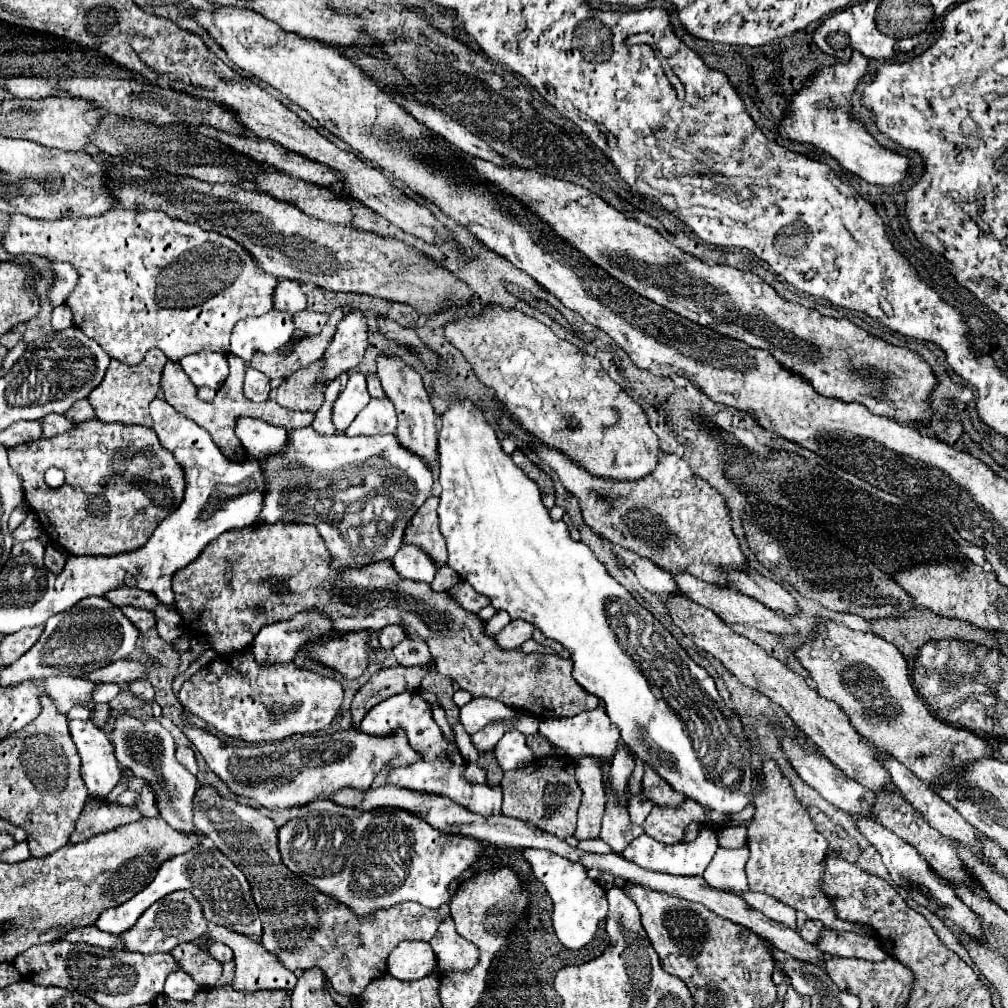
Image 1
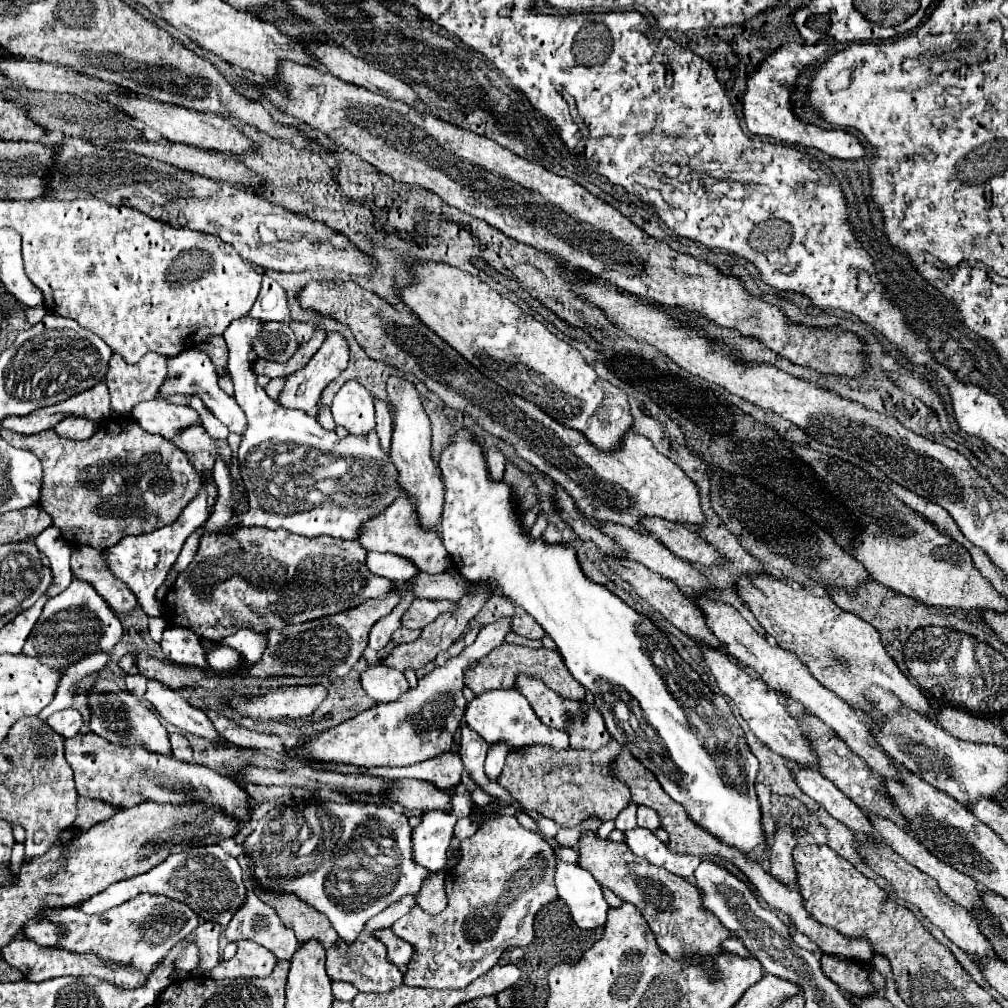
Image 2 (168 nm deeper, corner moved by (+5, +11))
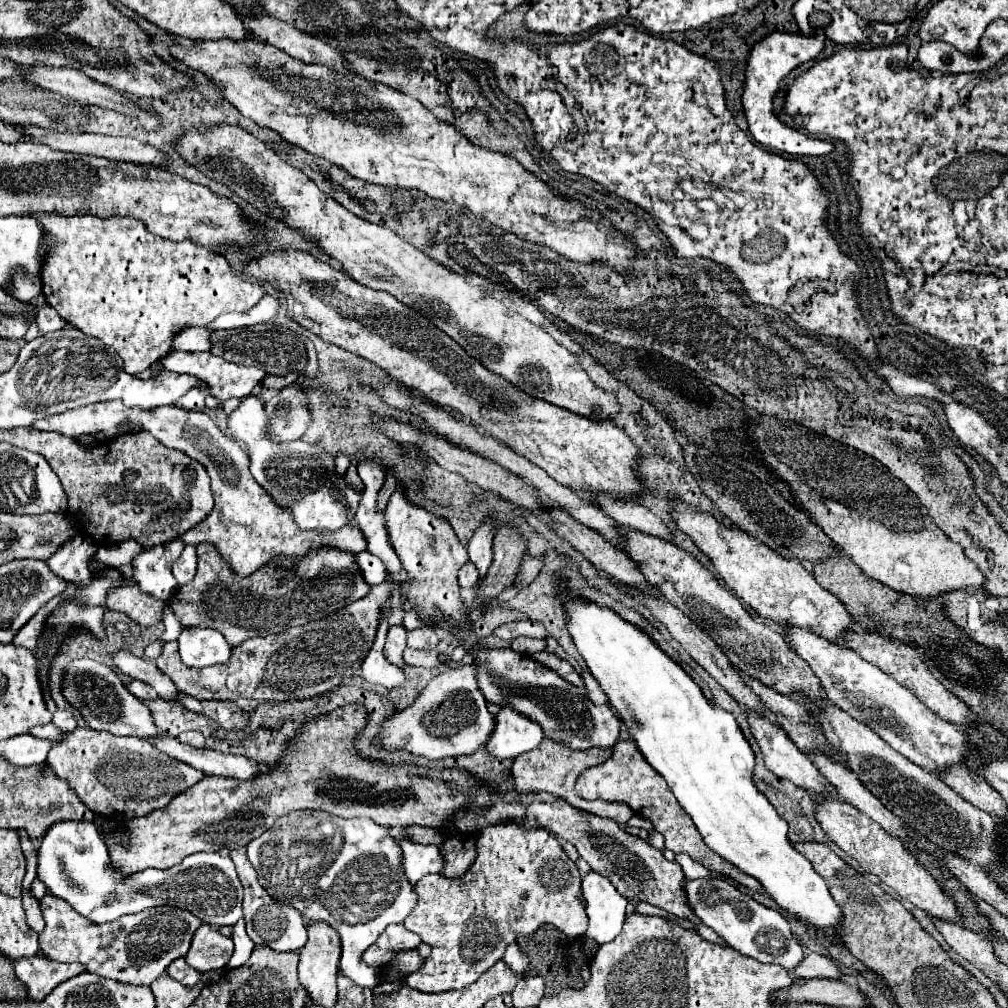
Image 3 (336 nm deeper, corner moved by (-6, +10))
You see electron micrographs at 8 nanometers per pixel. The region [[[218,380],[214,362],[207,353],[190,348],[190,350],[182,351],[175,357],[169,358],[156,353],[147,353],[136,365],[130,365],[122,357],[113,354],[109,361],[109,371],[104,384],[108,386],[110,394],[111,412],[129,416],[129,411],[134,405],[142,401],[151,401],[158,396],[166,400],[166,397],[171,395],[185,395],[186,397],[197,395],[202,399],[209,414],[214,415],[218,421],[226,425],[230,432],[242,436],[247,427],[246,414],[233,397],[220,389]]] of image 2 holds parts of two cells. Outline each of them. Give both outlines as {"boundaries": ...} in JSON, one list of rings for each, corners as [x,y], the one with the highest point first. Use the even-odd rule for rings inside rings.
{"boundaries":[[[[190,348],[190,350],[178,353],[175,357],[167,358],[167,375],[158,395],[164,400],[171,395],[185,395],[186,397],[197,395],[202,399],[202,403],[209,414],[214,415],[218,421],[226,425],[230,432],[232,431],[242,436],[247,427],[246,414],[240,409],[233,397],[220,389],[218,380],[214,362],[208,357],[207,353],[204,353],[203,350]]],[[[147,353],[143,355],[139,363],[130,365],[126,363],[117,354],[113,354],[109,361],[109,371],[104,381],[108,386],[111,398],[111,412],[123,416],[129,416],[129,411],[142,401],[151,401],[151,399],[158,398],[159,389],[164,383],[167,375],[167,358],[156,353]]]]}

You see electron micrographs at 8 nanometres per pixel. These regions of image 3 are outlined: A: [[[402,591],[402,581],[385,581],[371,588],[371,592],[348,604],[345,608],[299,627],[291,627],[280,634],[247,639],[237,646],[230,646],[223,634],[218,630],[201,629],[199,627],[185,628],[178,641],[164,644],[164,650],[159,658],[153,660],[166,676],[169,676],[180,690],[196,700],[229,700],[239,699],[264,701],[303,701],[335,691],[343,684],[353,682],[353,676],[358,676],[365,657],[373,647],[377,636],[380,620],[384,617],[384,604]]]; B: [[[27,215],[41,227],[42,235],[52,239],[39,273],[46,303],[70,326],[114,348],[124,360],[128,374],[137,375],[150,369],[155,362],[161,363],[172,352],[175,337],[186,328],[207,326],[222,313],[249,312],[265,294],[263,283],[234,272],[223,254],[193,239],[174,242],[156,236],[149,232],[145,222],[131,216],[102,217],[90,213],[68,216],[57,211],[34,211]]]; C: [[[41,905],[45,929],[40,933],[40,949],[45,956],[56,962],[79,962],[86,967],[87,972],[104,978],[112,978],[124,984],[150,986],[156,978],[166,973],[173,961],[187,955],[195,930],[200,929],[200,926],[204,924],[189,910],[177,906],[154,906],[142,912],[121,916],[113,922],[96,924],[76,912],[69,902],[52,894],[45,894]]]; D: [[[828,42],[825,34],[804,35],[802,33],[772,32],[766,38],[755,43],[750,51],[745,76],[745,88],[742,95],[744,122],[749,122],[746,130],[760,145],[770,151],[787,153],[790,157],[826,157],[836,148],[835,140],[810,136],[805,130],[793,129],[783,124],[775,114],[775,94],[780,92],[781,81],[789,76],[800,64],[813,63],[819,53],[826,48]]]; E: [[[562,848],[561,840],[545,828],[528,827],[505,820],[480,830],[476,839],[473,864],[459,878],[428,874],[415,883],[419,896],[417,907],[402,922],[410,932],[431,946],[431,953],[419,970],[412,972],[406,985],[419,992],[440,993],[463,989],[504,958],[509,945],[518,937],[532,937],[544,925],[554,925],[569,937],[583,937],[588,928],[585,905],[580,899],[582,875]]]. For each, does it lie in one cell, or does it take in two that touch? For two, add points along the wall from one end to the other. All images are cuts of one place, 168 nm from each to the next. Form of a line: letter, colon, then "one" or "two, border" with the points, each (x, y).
A: two, border (178, 641), (177, 653), (180, 659), (193, 667), (225, 663), (230, 657), (233, 647)
B: one
C: one
D: one
E: one

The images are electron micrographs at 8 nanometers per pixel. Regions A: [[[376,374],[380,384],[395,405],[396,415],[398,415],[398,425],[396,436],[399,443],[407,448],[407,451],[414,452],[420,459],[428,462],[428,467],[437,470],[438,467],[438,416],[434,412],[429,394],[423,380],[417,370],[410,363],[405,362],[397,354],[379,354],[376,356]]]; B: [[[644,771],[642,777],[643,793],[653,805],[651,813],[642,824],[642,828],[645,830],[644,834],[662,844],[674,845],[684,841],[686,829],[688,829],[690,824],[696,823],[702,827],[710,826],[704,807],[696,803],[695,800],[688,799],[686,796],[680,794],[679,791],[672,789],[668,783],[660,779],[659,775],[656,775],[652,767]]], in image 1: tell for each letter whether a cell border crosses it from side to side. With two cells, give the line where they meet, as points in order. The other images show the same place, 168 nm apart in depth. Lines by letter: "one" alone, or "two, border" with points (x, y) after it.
A: one
B: two, border (685, 796), (678, 806), (653, 805)

